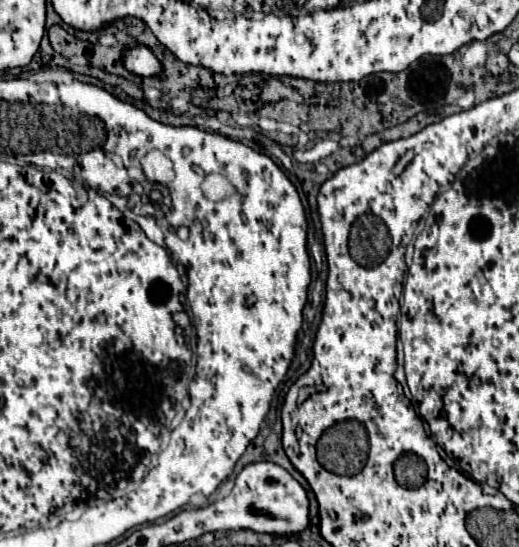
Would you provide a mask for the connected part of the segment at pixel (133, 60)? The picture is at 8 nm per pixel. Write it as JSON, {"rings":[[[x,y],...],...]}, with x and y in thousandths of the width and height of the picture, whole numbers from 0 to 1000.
{"rings":[[[262,86],[243,93],[235,112],[239,112],[239,122],[262,137],[285,141],[285,137],[308,137],[312,130],[308,112],[297,104],[297,97],[285,86]]]}

